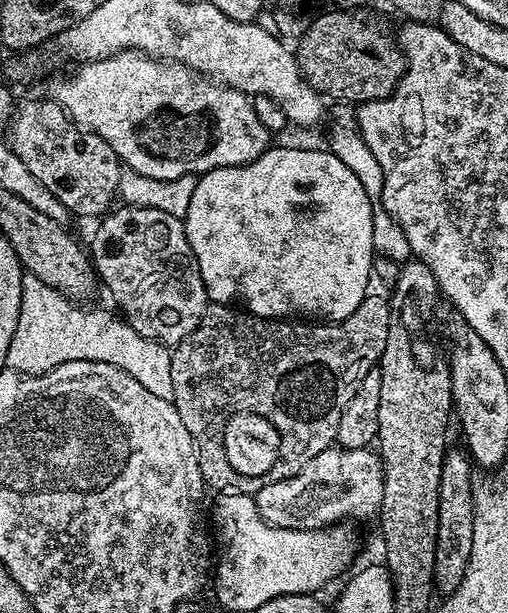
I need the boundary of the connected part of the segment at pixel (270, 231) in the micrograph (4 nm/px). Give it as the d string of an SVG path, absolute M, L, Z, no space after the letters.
M276 144L242 166L228 166L215 168L211 172L200 175L195 184L195 193L191 196L191 208L187 208L185 217L185 231L187 240L191 244L191 252L195 252L195 260L199 264L201 279L205 290L213 304L240 304L248 313L260 318L276 318L278 320L293 320L304 316L309 320L324 320L326 323L341 322L365 299L370 293L369 278L373 274L375 251L371 240L371 224L375 209L374 199L363 192L363 184L339 156L335 156L328 148L319 151L300 151L298 149L281 148Z

